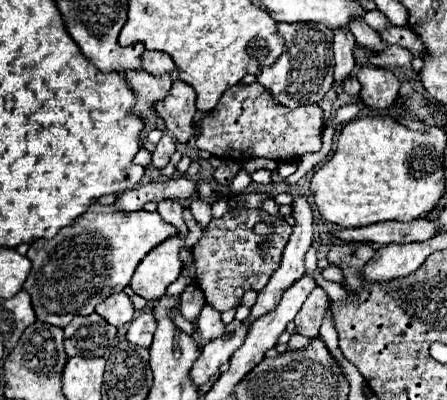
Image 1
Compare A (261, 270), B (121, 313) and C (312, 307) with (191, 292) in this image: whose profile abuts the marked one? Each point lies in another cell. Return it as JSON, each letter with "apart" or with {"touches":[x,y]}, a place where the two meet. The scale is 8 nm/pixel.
{"A":{"touches":[202,291]},"B":"apart","C":"apart"}

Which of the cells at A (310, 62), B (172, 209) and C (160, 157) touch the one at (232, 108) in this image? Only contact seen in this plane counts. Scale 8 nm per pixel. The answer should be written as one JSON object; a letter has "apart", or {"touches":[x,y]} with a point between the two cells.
{"A":{"touches":[280,102]},"B":"apart","C":"apart"}

